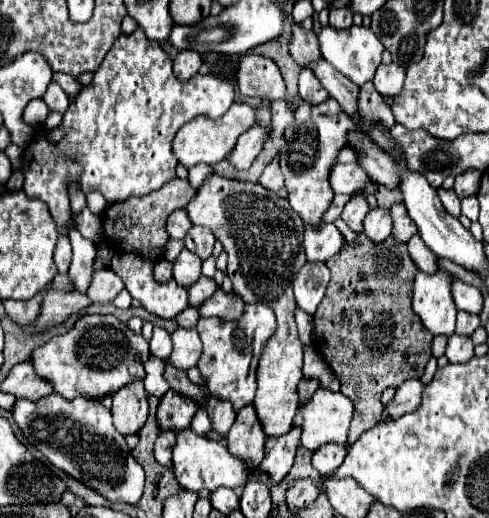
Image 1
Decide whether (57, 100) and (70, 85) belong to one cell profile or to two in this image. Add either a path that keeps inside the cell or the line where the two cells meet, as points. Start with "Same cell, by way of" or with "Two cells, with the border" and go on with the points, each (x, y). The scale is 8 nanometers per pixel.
Two cells, with the border (52, 81), (56, 81), (61, 85), (70, 102)

